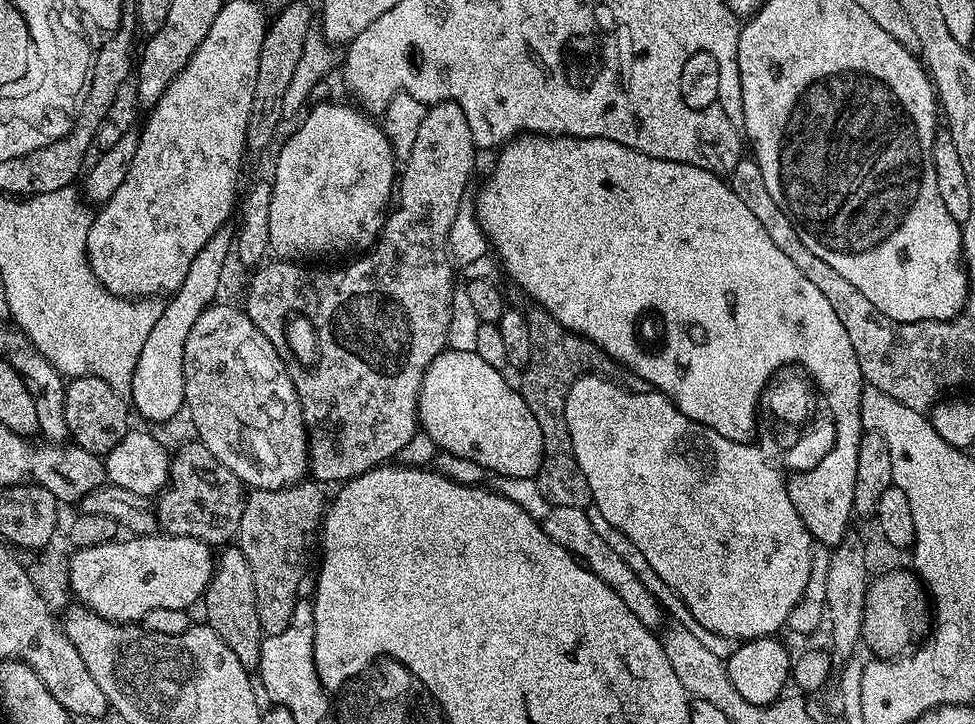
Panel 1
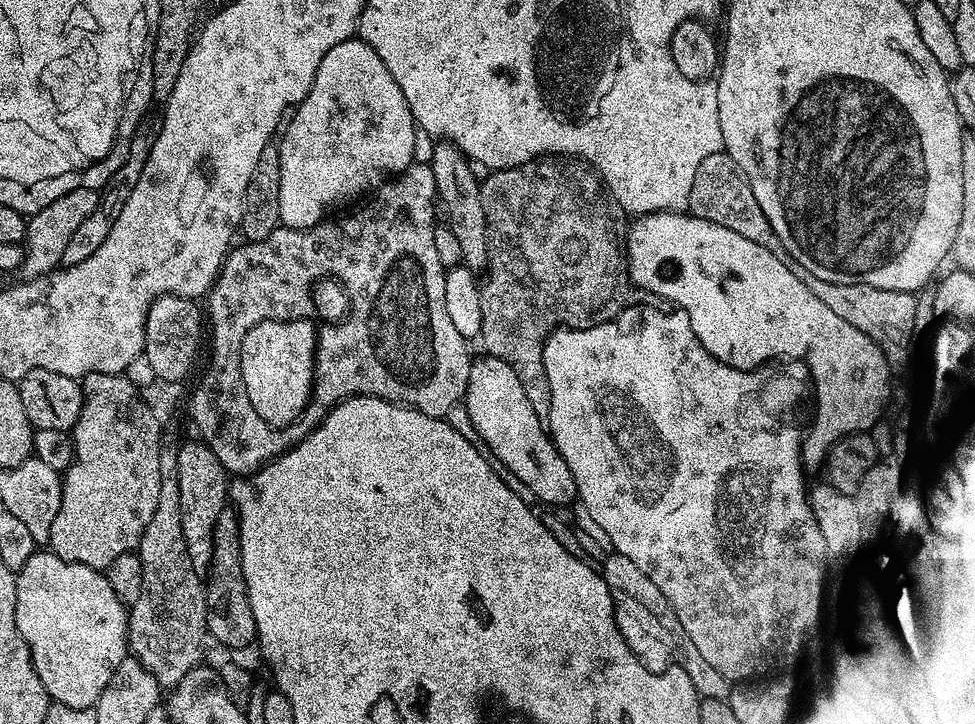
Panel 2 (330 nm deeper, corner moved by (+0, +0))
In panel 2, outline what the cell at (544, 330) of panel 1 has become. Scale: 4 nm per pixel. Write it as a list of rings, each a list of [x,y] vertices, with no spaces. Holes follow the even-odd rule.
[[[537,158],[528,160],[513,168],[497,168],[489,171],[480,180],[480,197],[482,198],[482,214],[486,216],[486,234],[488,235],[488,266],[480,284],[480,302],[482,304],[482,330],[479,343],[484,343],[483,351],[494,358],[502,358],[518,374],[518,382],[522,382],[522,390],[526,390],[526,398],[530,398],[530,406],[534,406],[534,414],[547,421],[548,418],[548,379],[544,373],[544,342],[551,332],[563,326],[566,328],[589,328],[595,324],[605,324],[614,320],[618,313],[637,303],[638,289],[628,276],[628,238],[629,217],[618,206],[613,196],[608,195],[604,181],[596,173],[595,168],[575,158]]]

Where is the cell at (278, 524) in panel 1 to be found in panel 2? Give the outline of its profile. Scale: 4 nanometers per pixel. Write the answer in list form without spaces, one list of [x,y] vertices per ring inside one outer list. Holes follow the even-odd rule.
[[[225,510],[218,514],[218,522],[212,535],[212,566],[220,581],[209,583],[206,599],[209,606],[208,627],[211,635],[217,636],[228,648],[244,648],[256,640],[254,614],[250,610],[248,591],[244,586],[244,575],[240,569],[240,530],[235,511]]]

